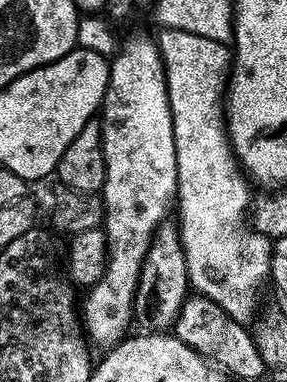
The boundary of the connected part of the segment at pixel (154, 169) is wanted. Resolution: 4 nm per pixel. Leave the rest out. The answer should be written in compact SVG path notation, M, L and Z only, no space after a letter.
M137 33L134 37L127 38L122 45L120 42L119 48L112 54L99 120L105 156L105 185L99 196L105 202L103 232L107 256L103 275L94 285L88 286L86 293L89 294L83 297L83 328L94 346L112 347L125 340L130 332L129 324L134 324L133 300L137 294L137 284L145 256L151 247L153 236L157 234L157 228L170 216L177 200L173 116L169 106L161 48L152 36L149 38L145 33Z

